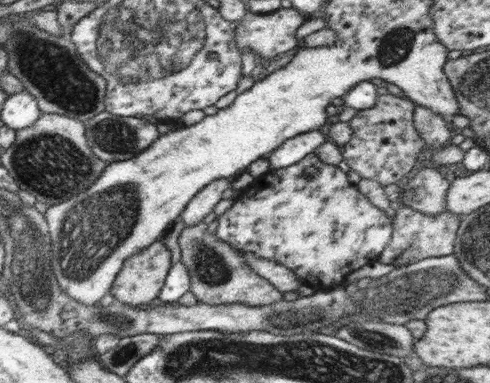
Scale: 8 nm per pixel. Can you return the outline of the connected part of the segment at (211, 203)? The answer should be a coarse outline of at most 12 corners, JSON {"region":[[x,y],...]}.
{"region":[[230,180],[210,183],[180,216],[184,226],[196,225],[213,211]]}

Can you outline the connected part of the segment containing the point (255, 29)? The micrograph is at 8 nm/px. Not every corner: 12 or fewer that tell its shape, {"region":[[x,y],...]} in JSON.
{"region":[[290,7],[247,12],[238,48],[271,64],[296,48],[306,18]]}

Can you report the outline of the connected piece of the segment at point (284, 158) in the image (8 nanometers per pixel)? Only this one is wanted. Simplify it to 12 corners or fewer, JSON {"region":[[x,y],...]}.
{"region":[[311,131],[286,140],[267,156],[270,170],[293,166],[327,138]]}

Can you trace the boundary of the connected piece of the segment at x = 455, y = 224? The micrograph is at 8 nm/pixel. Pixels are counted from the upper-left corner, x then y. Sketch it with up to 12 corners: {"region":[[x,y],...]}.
{"region":[[403,205],[380,264],[454,253],[461,221]]}

